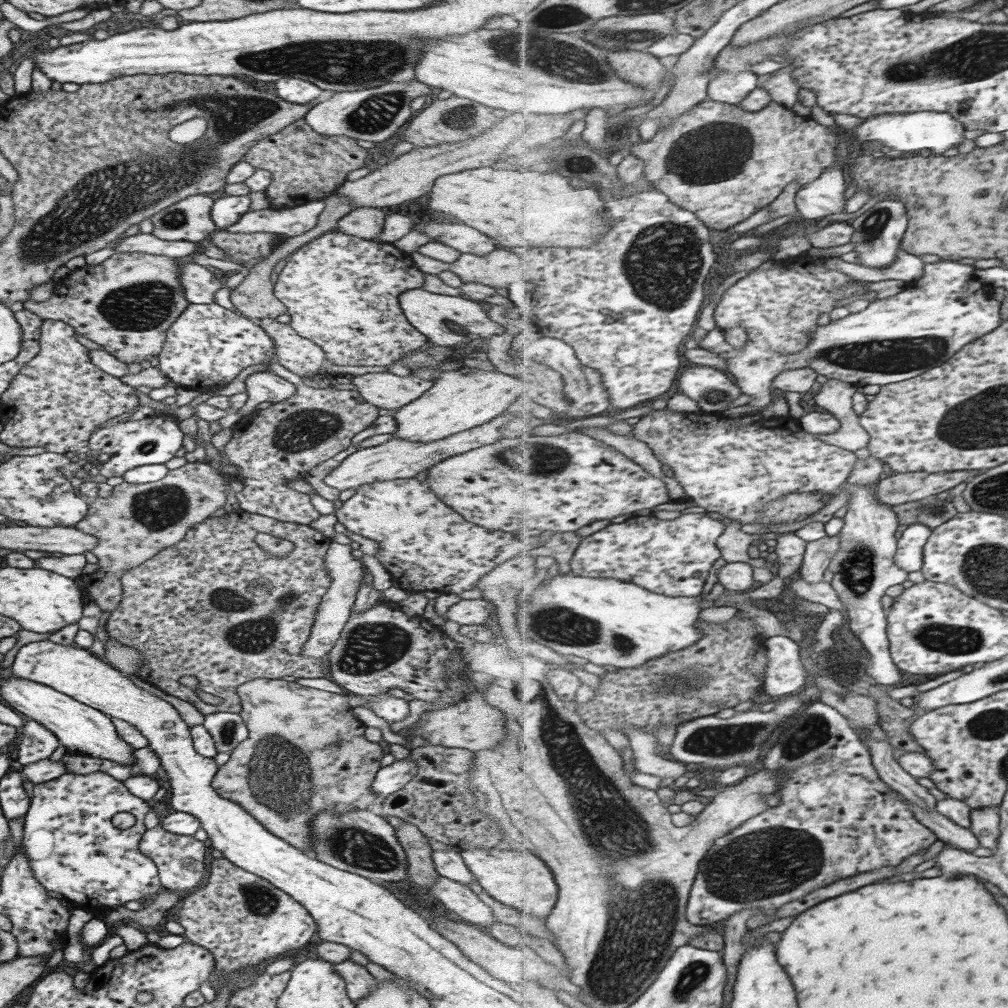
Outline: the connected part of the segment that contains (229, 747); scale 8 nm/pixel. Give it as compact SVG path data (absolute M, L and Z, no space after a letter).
M212 712L204 716L202 725L210 734L217 753L230 753L248 735L238 713Z

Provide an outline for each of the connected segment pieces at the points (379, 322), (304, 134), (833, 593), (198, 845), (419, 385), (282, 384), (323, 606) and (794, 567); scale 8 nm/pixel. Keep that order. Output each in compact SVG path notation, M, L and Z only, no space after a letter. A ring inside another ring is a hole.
M331 230L287 256L286 264L273 284L273 297L285 306L285 313L290 318L288 326L319 347L328 364L389 366L407 352L427 344L424 334L407 323L398 302L399 294L422 286L423 276L410 255L399 251L392 243L365 240Z
M303 118L288 124L279 132L271 134L250 144L241 160L248 162L255 169L267 169L271 173L270 183L264 193L268 198L269 207L273 209L291 208L309 201L323 200L346 180L350 170L369 164L365 159L367 151L357 145L355 138L346 136L328 136L322 139L304 121ZM311 154L313 162L311 172ZM319 166L319 168L315 168Z
M799 577L786 587L790 588L791 592L794 592L801 599L823 604L829 609L843 609L838 592L830 582L821 581L813 584Z
M157 825L151 830L146 830L141 836L138 851L153 861L158 872L158 881L162 888L167 888L167 891L191 892L195 886L199 886L199 882L205 876L205 866L203 865L205 846L203 842L199 842L193 837L171 834Z
M369 372L353 375L348 380L355 386L359 396L376 406L394 413L401 405L415 400L431 385L431 380L421 380L410 373L407 377L385 372Z
M267 370L248 375L244 379L244 385L247 400L237 410L242 416L252 414L256 410L255 406L261 404L261 402L281 402L288 399L295 392L292 382Z
M330 541L326 553L323 554L323 567L331 577L330 585L326 593L321 597L319 606L314 614L314 619L307 640L302 644L300 654L307 658L325 656L331 650L339 636L339 631L347 622L352 604L356 599L356 592L360 582L365 578L365 572L369 565L361 563L353 556L353 550L349 545L343 545Z
M795 531L793 532L783 532L778 534L777 538L777 546L775 552L778 555L777 560L779 560L779 566L777 573L781 576L791 576L791 574L799 573L803 564L804 564L804 556L806 553L808 542L803 540L803 538L797 537Z

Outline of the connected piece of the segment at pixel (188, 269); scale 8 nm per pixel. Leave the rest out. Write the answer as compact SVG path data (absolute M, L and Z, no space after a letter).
M184 259L178 266L179 284L183 297L190 304L213 304L214 293L222 288L222 277L189 259Z

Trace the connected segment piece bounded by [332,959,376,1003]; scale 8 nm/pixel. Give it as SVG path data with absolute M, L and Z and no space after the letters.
M350 959L332 963L333 970L344 980L346 995L356 1003L360 998L368 995L376 985L364 966L353 963Z

